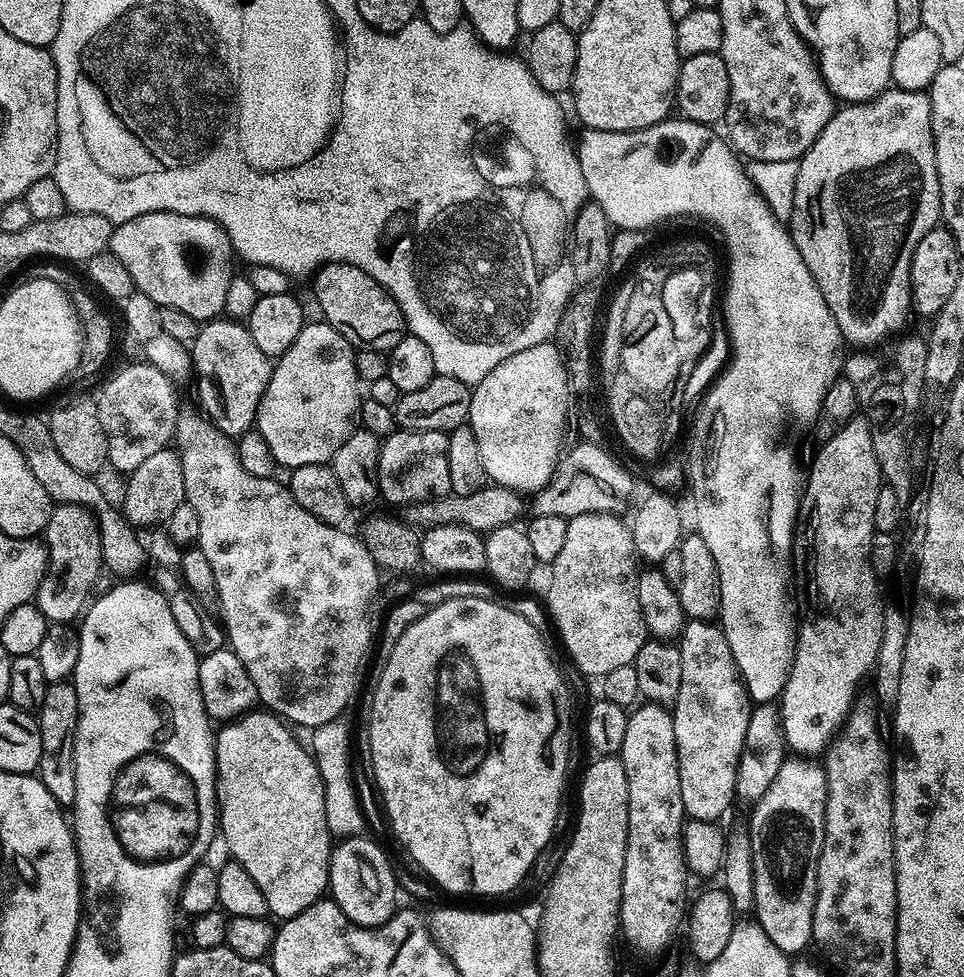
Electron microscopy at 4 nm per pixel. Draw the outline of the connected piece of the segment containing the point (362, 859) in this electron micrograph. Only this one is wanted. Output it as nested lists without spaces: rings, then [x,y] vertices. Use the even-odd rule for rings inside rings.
[[[367,835],[350,836],[341,839],[333,847],[332,857],[328,860],[328,887],[330,899],[340,907],[340,912],[346,914],[350,922],[354,922],[363,928],[377,928],[378,925],[386,923],[397,911],[396,890],[398,892],[398,876],[392,873],[392,864],[388,856],[372,840],[367,840]]]

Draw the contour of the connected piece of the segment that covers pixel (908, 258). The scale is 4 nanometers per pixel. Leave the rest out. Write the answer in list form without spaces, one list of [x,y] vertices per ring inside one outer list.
[[[892,86],[887,90],[875,96],[873,100],[869,100],[862,104],[848,104],[841,107],[841,110],[833,111],[830,122],[826,122],[826,126],[822,130],[822,134],[814,142],[814,146],[810,146],[810,150],[806,150],[800,157],[798,166],[798,182],[794,186],[794,210],[792,211],[792,219],[790,221],[790,231],[792,233],[792,241],[794,246],[798,246],[798,254],[802,254],[802,262],[806,262],[806,270],[810,270],[810,274],[814,278],[814,282],[818,286],[818,290],[822,290],[822,298],[826,298],[826,306],[830,306],[830,314],[834,314],[834,322],[838,322],[840,327],[840,335],[845,341],[848,340],[852,346],[874,346],[880,341],[887,339],[891,334],[897,333],[900,327],[908,320],[908,312],[913,311],[912,307],[912,283],[910,282],[910,266],[912,265],[912,255],[914,254],[914,246],[918,246],[918,242],[922,242],[922,238],[926,238],[926,234],[932,228],[937,227],[941,223],[940,215],[940,187],[938,186],[938,166],[936,165],[936,143],[934,142],[934,134],[932,133],[932,98],[927,91],[911,92],[910,90],[902,90],[901,88]]]

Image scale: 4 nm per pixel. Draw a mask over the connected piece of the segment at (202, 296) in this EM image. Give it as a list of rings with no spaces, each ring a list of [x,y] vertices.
[[[151,212],[115,225],[112,229],[111,252],[130,270],[135,291],[146,294],[161,308],[180,310],[198,322],[215,320],[224,312],[226,289],[234,275],[232,239],[218,222],[205,216],[187,216],[177,212]]]

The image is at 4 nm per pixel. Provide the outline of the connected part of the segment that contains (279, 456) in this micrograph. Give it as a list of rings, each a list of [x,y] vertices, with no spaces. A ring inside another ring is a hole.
[[[323,322],[305,323],[304,329],[294,338],[294,346],[286,350],[272,365],[272,377],[266,386],[266,394],[262,394],[262,402],[256,411],[255,431],[266,438],[270,445],[270,454],[274,454],[277,465],[291,470],[298,466],[311,464],[328,464],[332,455],[346,442],[346,438],[354,430],[354,421],[358,416],[358,395],[356,396],[357,349],[338,330]]]

